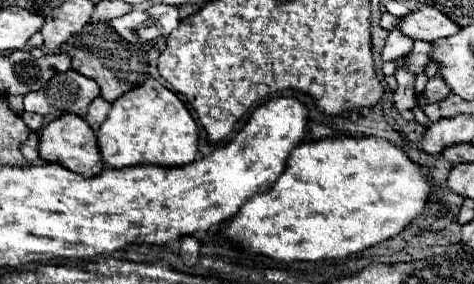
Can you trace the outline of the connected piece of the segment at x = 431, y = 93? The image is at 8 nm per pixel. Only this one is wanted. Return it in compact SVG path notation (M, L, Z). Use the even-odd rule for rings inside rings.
M437 72L433 78L429 78L429 82L427 82L425 90L423 90L423 94L425 94L425 98L427 98L429 102L439 102L439 100L443 100L449 92L451 92L451 90L447 88L447 82L443 80L443 76L441 76L439 72Z

